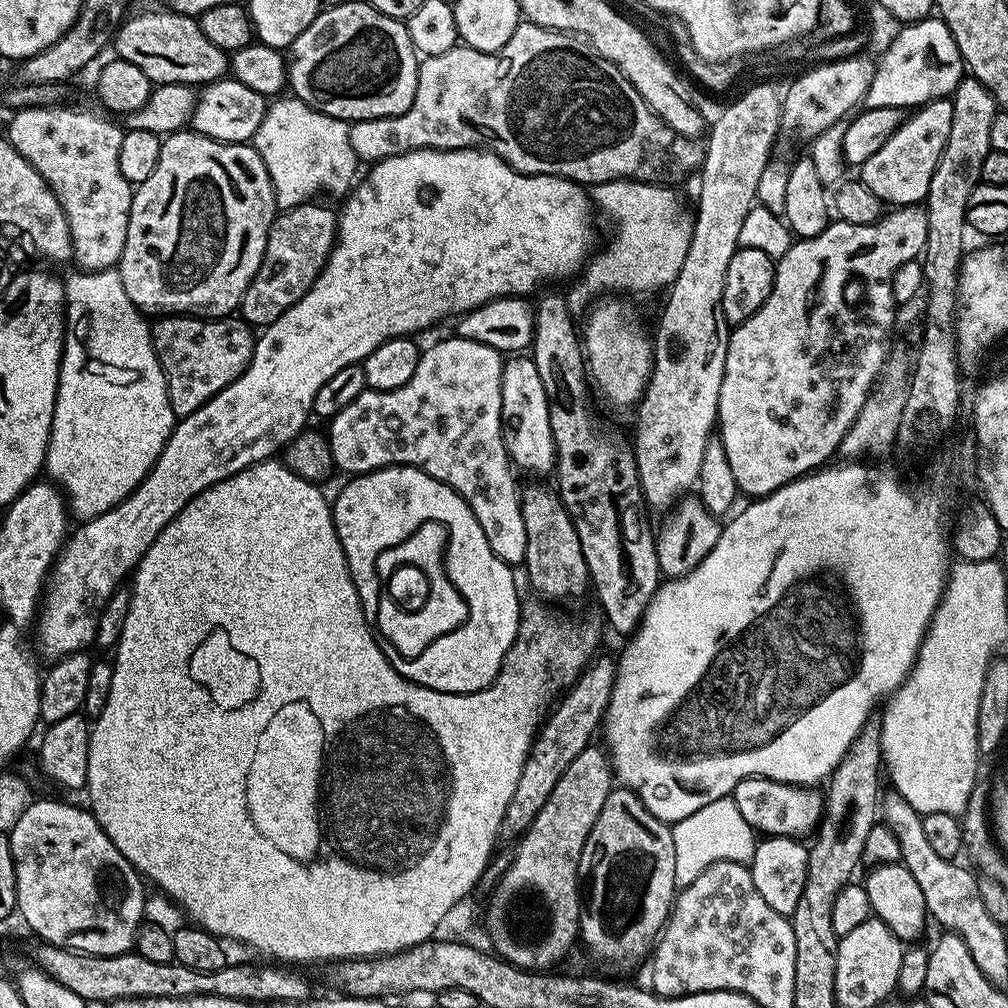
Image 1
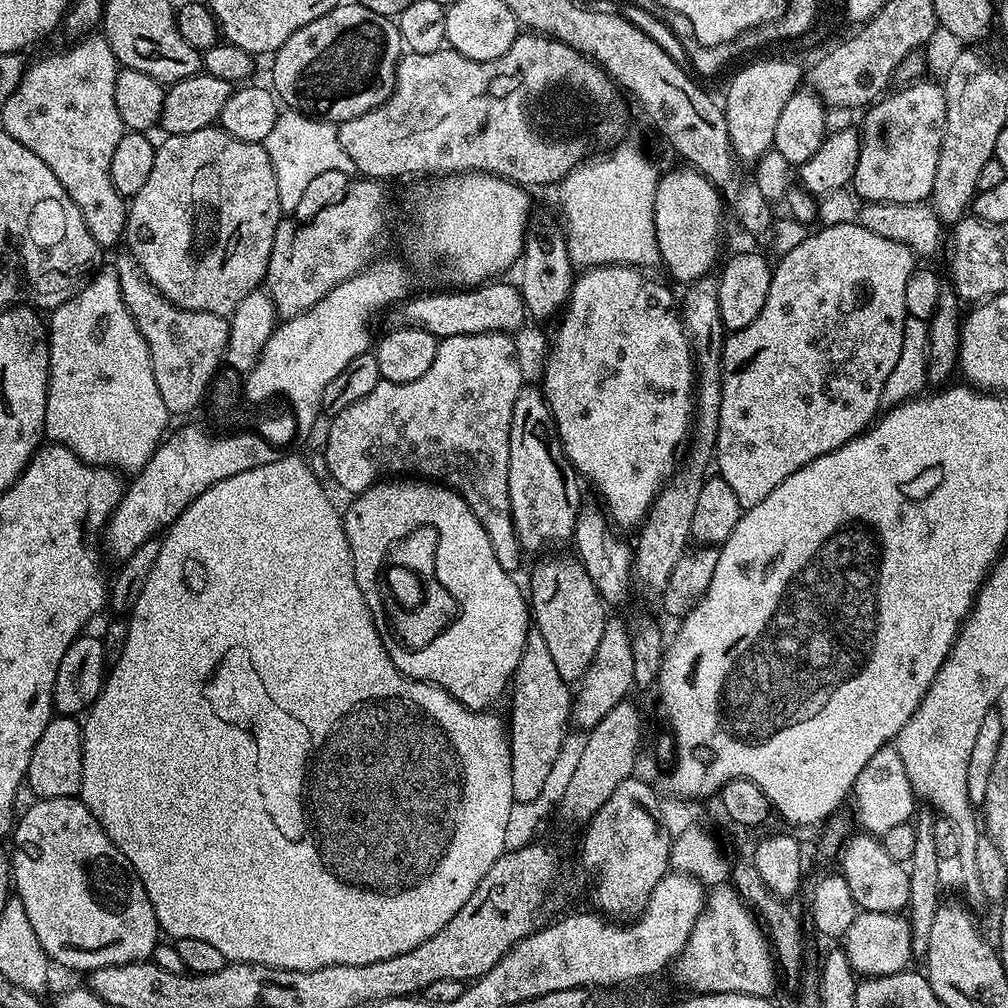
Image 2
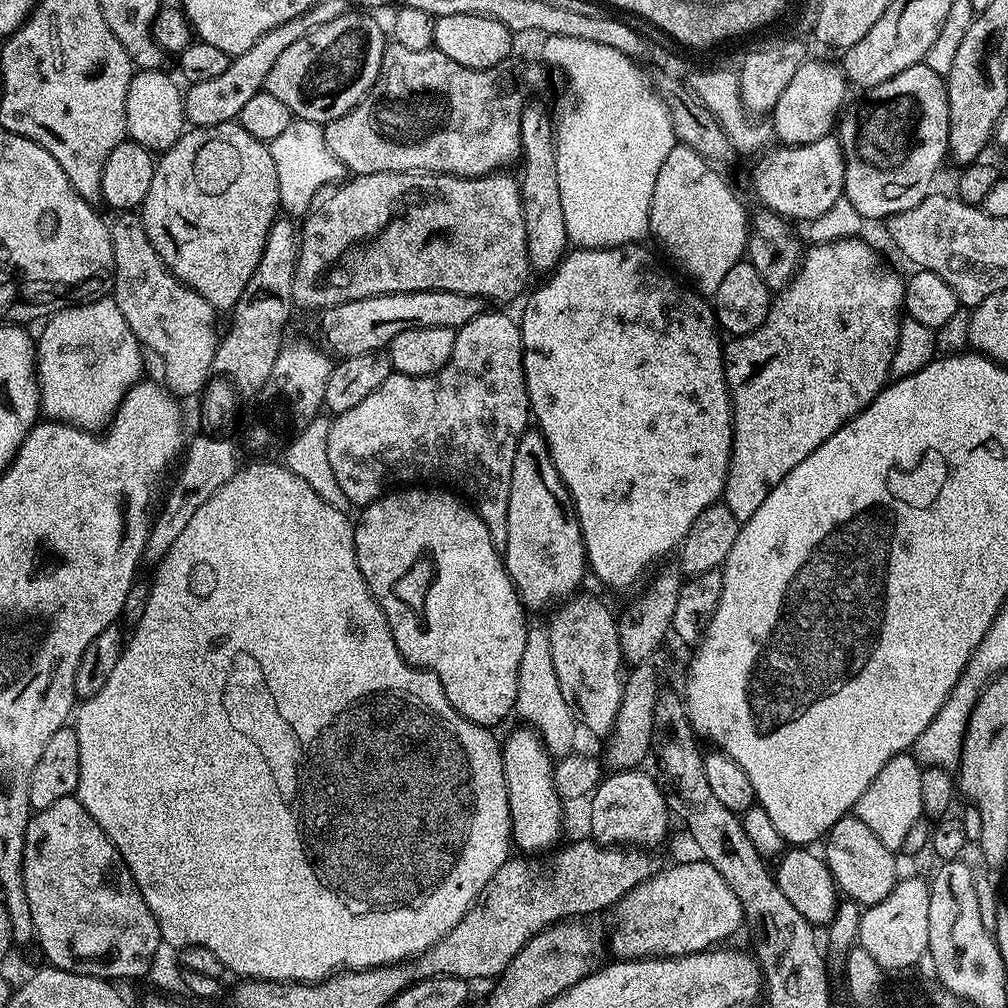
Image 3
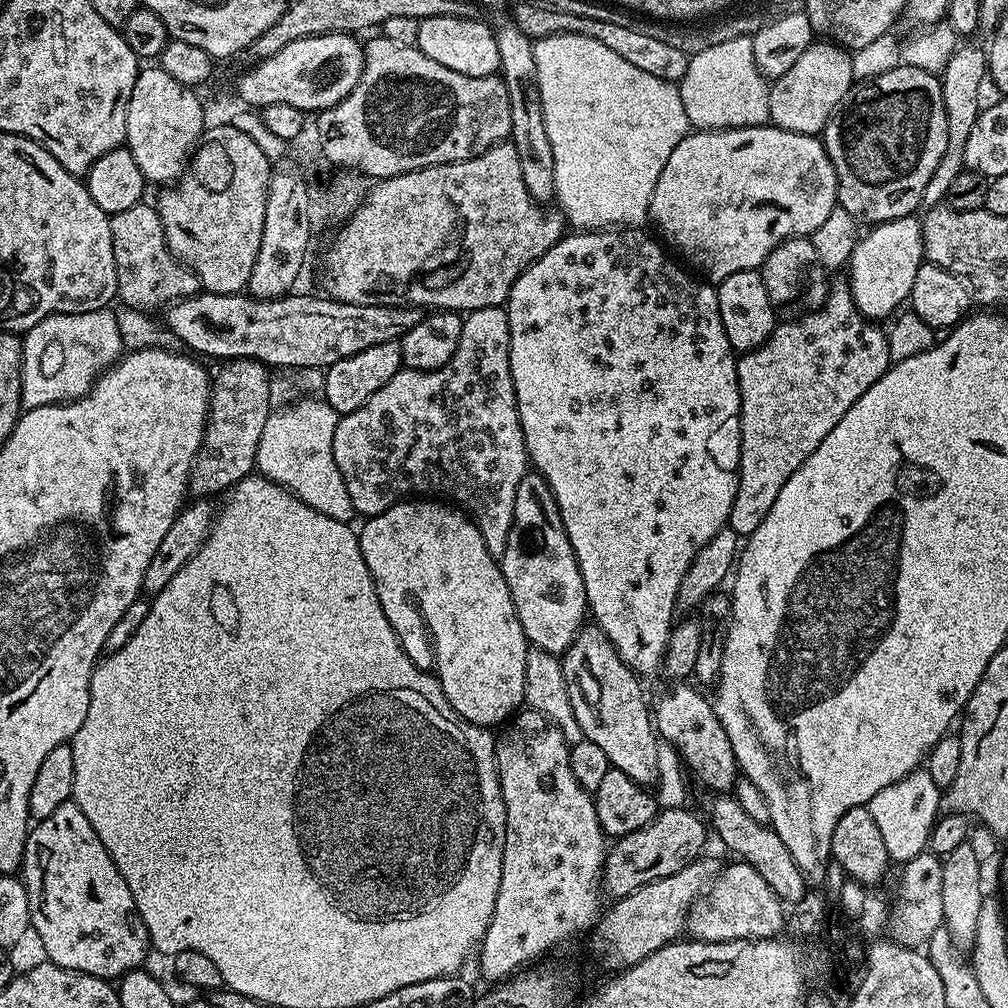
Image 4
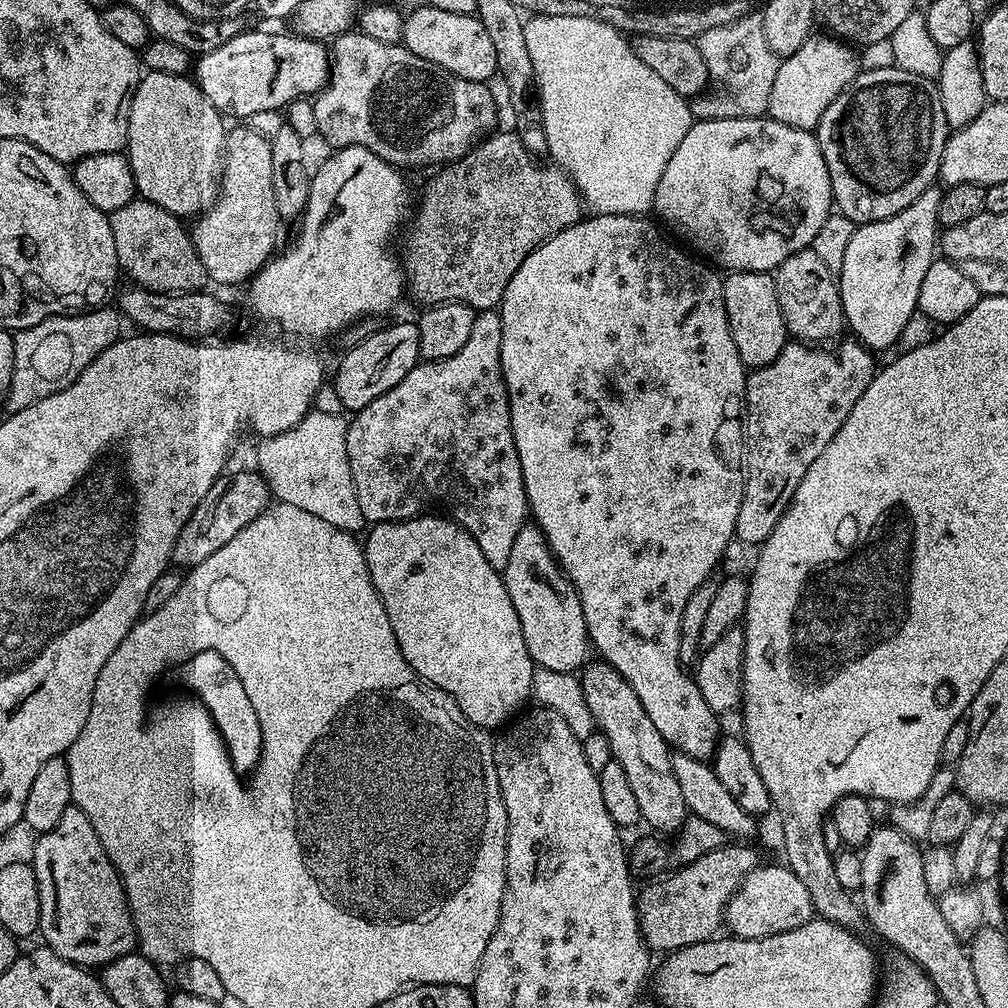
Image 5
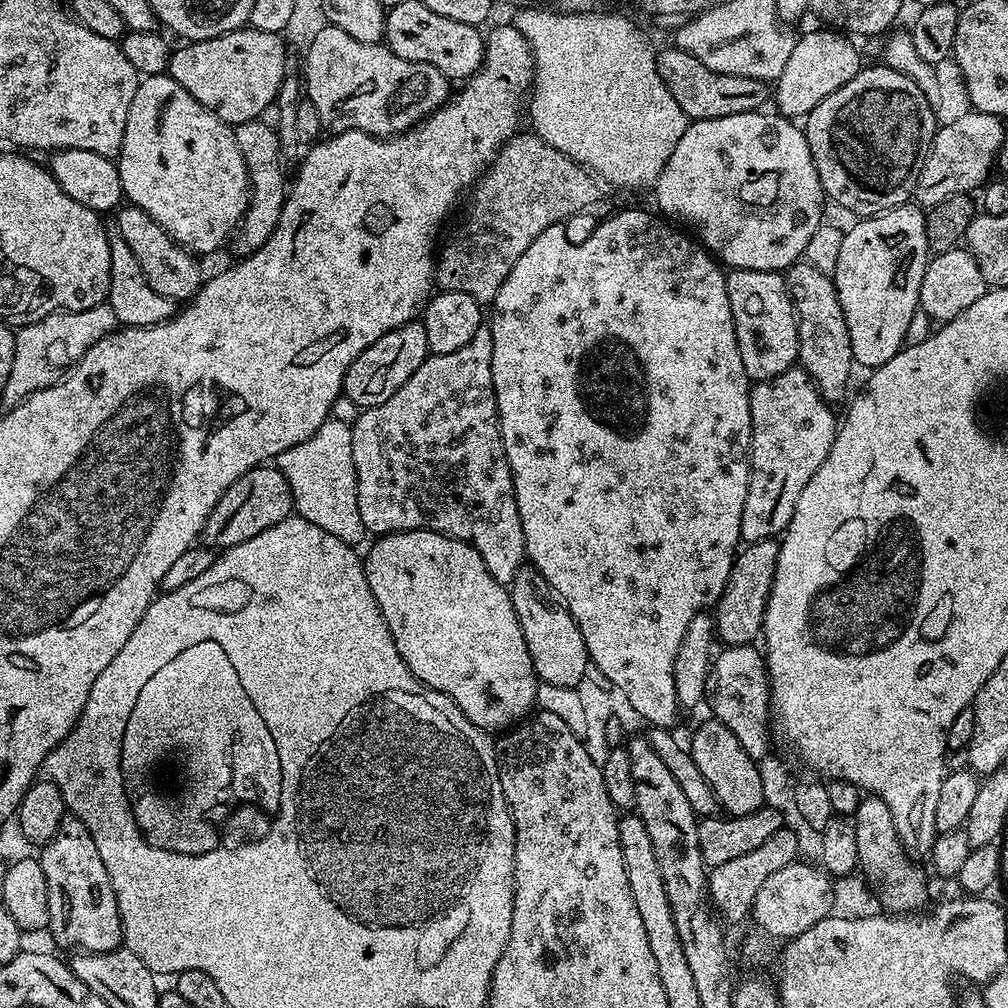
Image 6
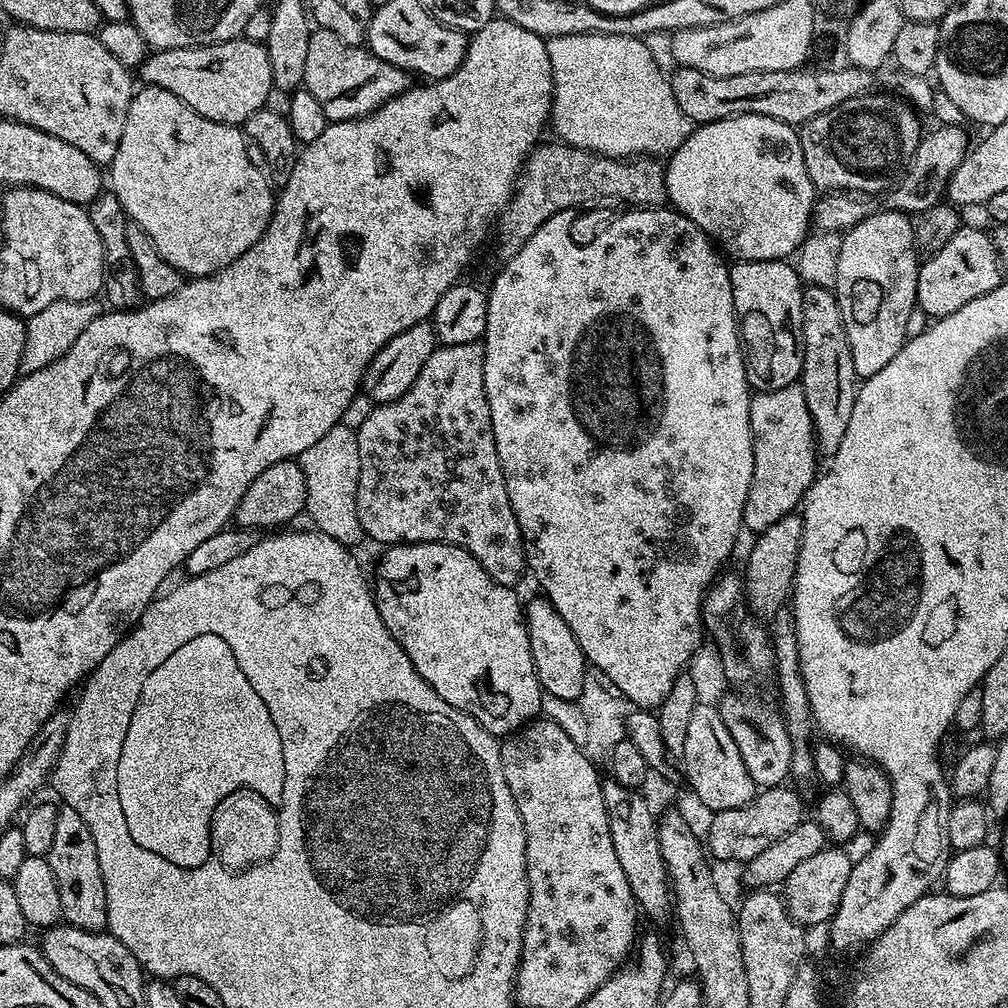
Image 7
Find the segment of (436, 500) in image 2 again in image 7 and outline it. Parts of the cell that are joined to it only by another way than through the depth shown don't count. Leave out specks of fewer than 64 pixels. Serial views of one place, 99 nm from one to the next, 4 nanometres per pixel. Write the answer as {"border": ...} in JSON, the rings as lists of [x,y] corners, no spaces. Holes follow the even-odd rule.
{"border":[[[394,544],[383,552],[376,580],[374,576],[376,605],[386,630],[396,636],[410,662],[414,662],[414,670],[450,706],[473,716],[493,736],[503,738],[523,728],[540,712],[542,689],[530,654],[528,626],[524,622],[522,600],[520,604],[516,597],[517,589],[494,582],[466,549],[453,544]]]}

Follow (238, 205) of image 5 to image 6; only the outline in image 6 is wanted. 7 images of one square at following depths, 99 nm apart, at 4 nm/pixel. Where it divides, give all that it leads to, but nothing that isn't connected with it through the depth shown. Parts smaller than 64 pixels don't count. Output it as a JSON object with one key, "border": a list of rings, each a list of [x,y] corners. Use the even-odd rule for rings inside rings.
{"border":[[[247,120],[245,124],[235,125],[238,150],[242,150],[242,158],[248,167],[248,183],[250,199],[248,209],[244,211],[244,219],[230,240],[230,248],[243,258],[256,252],[274,234],[278,226],[278,218],[282,214],[282,206],[286,195],[286,180],[284,184],[285,161],[280,154],[280,139],[275,128],[266,126],[259,120]]]}

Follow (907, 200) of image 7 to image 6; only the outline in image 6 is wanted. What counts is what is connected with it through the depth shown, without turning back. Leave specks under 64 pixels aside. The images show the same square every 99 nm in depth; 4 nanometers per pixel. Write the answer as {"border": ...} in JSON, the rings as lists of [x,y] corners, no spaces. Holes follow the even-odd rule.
{"border":[[[967,111],[954,117],[949,124],[941,123],[937,127],[914,193],[915,203],[925,209],[946,202],[946,198],[959,192],[968,194],[973,191],[971,188],[979,189],[997,167],[1000,147],[1006,138],[1005,121],[994,114]]]}

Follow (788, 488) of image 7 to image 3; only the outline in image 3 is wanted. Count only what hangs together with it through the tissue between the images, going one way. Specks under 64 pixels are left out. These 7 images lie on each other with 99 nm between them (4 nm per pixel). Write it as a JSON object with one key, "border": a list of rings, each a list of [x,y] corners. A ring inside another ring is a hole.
{"border":[[[864,238],[831,241],[828,244],[813,243],[805,251],[791,284],[775,293],[774,299],[769,303],[764,324],[758,326],[758,330],[729,339],[724,344],[724,377],[732,399],[732,457],[728,463],[722,503],[728,507],[730,514],[734,514],[736,520],[743,522],[754,518],[754,510],[758,510],[758,506],[766,502],[766,494],[770,494],[770,490],[774,490],[774,486],[778,486],[778,482],[782,482],[782,478],[786,478],[786,474],[790,474],[790,470],[794,470],[794,466],[798,466],[802,458],[814,454],[814,450],[818,450],[818,446],[822,446],[822,442],[826,442],[830,434],[838,431],[846,421],[853,420],[863,408],[868,408],[870,402],[874,402],[874,398],[889,383],[894,350],[900,337],[904,286],[903,279],[899,280],[894,273],[880,269],[880,260],[876,257],[875,250]]]}

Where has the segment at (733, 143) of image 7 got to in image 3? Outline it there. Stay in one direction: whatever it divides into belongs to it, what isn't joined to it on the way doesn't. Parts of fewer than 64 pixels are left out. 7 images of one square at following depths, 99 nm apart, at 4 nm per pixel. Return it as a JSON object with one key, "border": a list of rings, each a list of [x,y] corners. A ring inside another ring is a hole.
{"border":[[[826,135],[808,145],[776,146],[760,158],[760,165],[752,172],[752,188],[767,211],[789,221],[814,220],[844,195],[844,151],[835,135]],[[677,143],[670,154],[666,154],[662,170],[658,170],[658,182],[654,182],[648,223],[651,239],[656,239],[664,247],[665,254],[689,276],[687,279],[694,285],[695,291],[705,298],[715,297],[718,286],[722,286],[722,278],[726,278],[727,272],[735,264],[741,263],[748,246],[750,223],[750,212],[744,209],[739,194],[728,185],[727,178],[716,168],[719,167],[699,156],[693,148]]]}

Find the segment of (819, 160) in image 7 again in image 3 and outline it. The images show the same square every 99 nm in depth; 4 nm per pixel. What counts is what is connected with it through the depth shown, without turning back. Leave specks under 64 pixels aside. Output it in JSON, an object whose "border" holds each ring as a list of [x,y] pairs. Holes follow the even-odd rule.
{"border":[[[922,63],[910,66],[910,70],[902,70],[902,74],[894,74],[894,78],[867,89],[861,96],[864,97],[848,113],[845,111],[838,120],[838,139],[840,148],[844,151],[844,196],[850,200],[851,205],[858,210],[858,214],[864,217],[865,221],[880,220],[880,222],[884,222],[890,216],[897,216],[902,210],[910,210],[914,206],[918,206],[918,202],[925,200],[933,191],[932,179],[935,178],[940,163],[948,156],[948,90],[945,77],[935,73],[925,63]]]}

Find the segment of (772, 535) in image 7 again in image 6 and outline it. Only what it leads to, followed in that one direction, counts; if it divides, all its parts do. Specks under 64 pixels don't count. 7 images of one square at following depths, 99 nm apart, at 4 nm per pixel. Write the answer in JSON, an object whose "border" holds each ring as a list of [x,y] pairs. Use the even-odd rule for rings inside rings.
{"border":[[[763,540],[741,547],[732,563],[726,590],[714,605],[714,623],[717,637],[727,647],[740,647],[753,643],[763,629],[766,602],[774,582],[774,570],[778,562],[779,543]],[[716,611],[716,612],[715,612]]]}

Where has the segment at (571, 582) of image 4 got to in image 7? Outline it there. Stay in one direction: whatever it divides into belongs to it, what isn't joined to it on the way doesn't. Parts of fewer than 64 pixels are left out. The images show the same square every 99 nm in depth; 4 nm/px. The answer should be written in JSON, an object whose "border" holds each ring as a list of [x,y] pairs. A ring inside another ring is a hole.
{"border":[[[536,594],[532,601],[527,601],[524,608],[524,622],[528,626],[530,638],[530,654],[534,658],[534,670],[540,679],[540,687],[544,692],[554,694],[554,698],[566,698],[579,701],[583,692],[586,661],[582,646],[578,646],[578,638],[562,622],[562,614],[554,610],[547,596]]]}

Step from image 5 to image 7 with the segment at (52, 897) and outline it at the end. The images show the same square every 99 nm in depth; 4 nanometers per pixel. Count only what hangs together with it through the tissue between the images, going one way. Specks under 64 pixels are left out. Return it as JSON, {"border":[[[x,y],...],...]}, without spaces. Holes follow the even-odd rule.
{"border":[[[58,807],[58,823],[54,829],[54,843],[48,851],[50,870],[58,878],[58,894],[62,898],[62,917],[67,923],[87,932],[98,932],[108,927],[106,914],[106,886],[98,866],[98,850],[90,826],[82,822],[76,811]]]}

